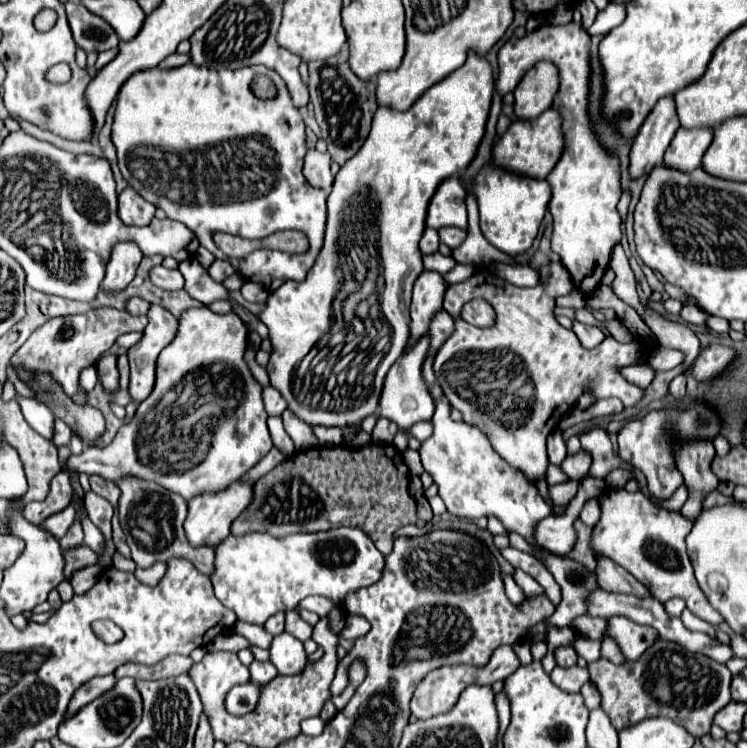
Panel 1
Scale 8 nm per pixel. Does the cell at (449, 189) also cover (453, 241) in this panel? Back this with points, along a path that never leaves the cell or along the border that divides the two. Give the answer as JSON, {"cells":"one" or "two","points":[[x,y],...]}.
{"cells":"two","points":[[438,230],[441,230],[445,227],[458,227],[461,229],[468,230]]}

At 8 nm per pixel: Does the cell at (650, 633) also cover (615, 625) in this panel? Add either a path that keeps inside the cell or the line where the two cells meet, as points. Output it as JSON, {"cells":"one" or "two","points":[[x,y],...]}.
{"cells":"one","points":[[644,629],[633,636]]}

